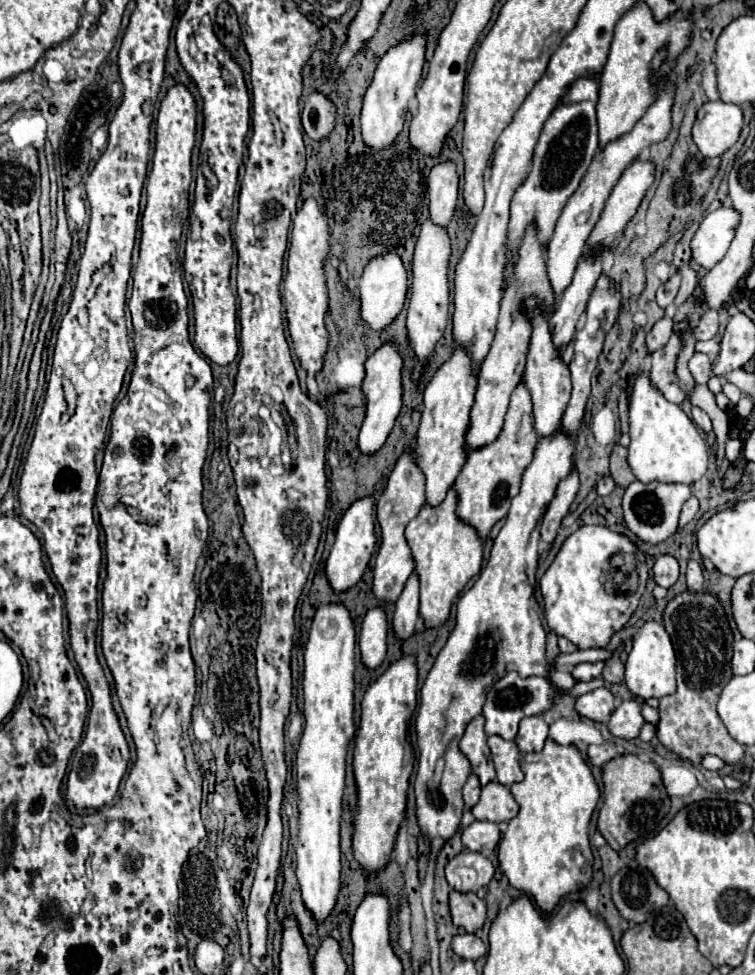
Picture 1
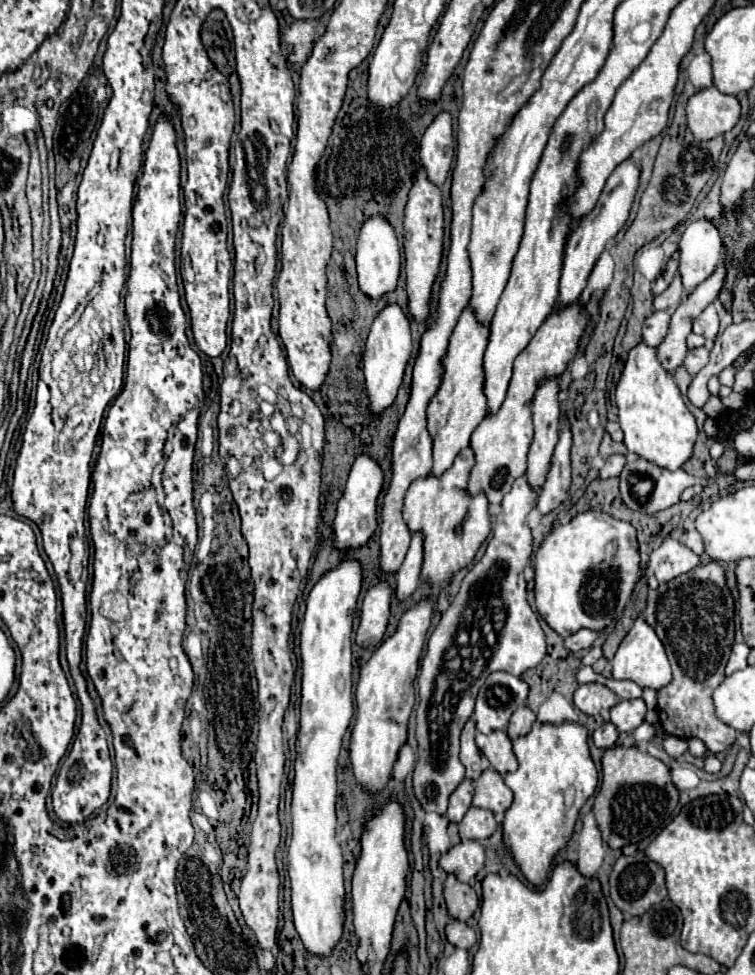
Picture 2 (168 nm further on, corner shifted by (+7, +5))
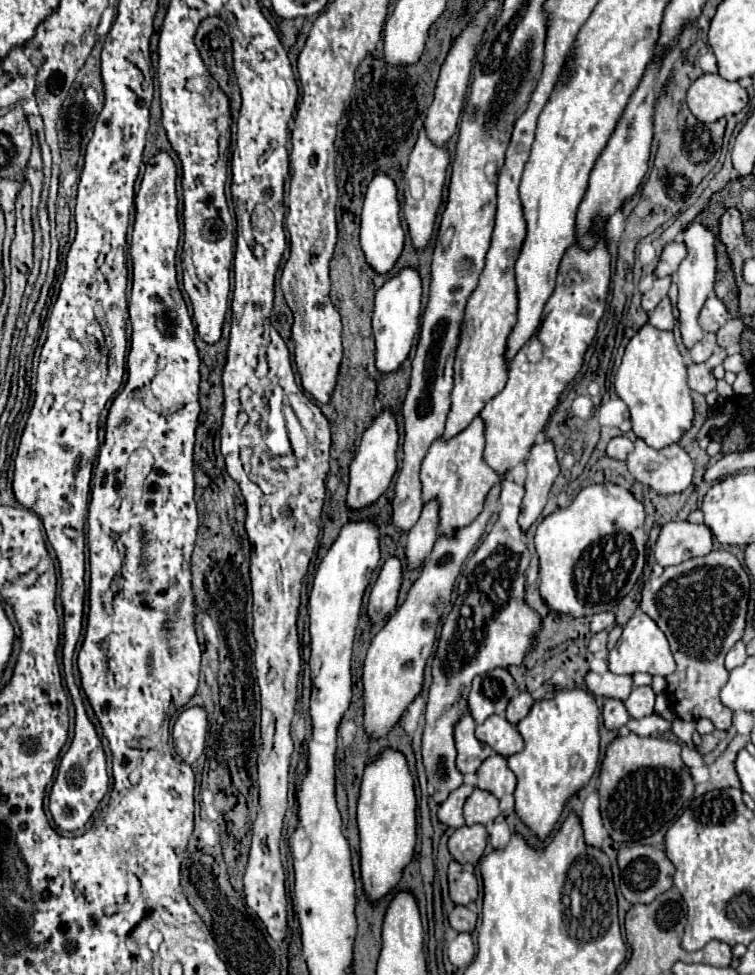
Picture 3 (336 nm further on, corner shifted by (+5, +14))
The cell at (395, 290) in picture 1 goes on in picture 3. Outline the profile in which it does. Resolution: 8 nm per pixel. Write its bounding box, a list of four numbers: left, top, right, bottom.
[360,174,404,274]

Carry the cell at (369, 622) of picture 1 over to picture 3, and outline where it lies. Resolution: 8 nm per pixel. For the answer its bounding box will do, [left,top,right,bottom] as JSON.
[368,558,402,624]

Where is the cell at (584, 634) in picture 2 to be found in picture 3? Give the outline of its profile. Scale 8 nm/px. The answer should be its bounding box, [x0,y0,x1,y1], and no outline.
[590,612,614,634]

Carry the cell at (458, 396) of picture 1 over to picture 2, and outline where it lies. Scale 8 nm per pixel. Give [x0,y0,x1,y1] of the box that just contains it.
[428,305,490,475]

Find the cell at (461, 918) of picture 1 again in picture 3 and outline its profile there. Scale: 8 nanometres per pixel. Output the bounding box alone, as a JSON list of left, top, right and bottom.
[448,860,478,904]

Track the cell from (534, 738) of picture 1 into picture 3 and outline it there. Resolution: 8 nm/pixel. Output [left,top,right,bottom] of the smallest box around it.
[506,692,534,726]

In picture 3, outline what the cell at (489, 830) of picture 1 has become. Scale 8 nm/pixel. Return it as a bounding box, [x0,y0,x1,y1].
[464,788,500,826]

